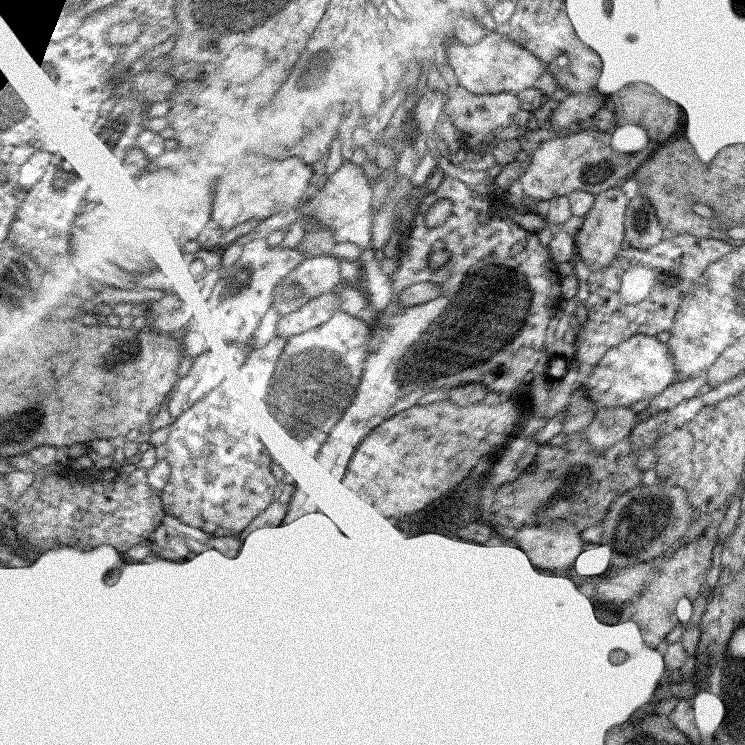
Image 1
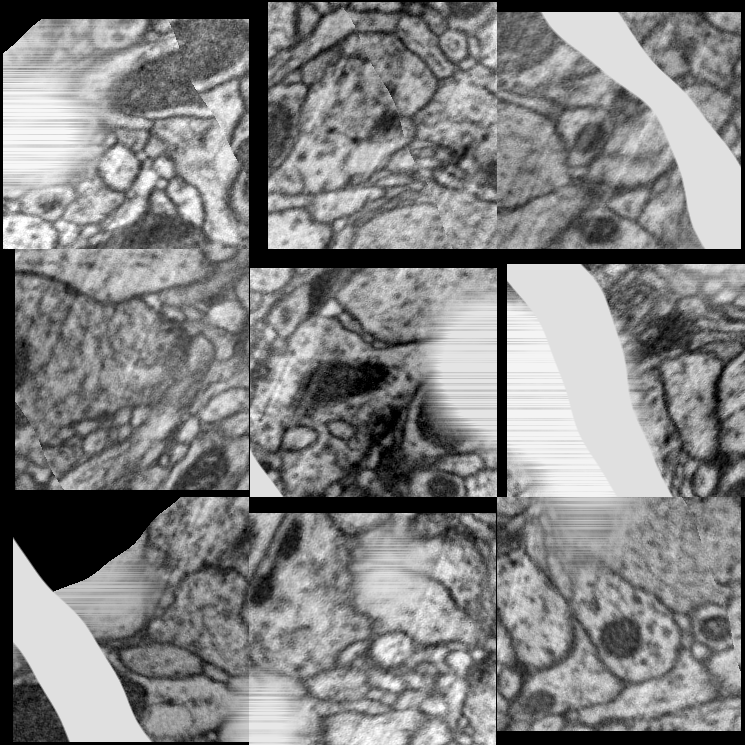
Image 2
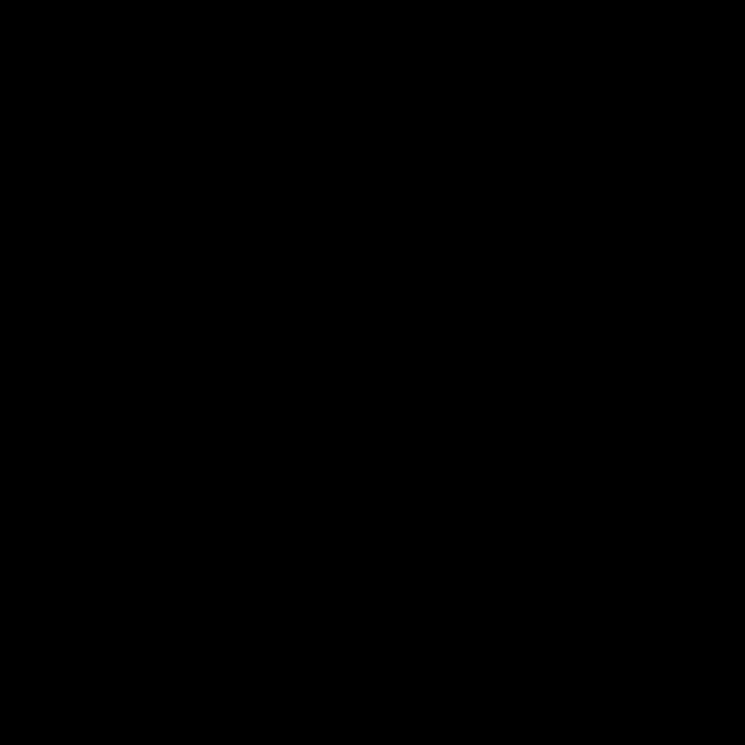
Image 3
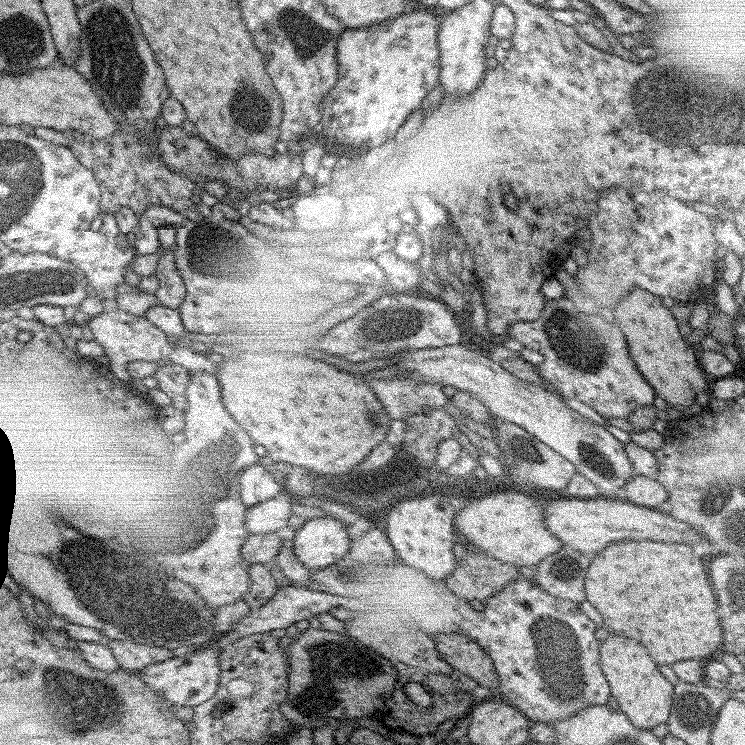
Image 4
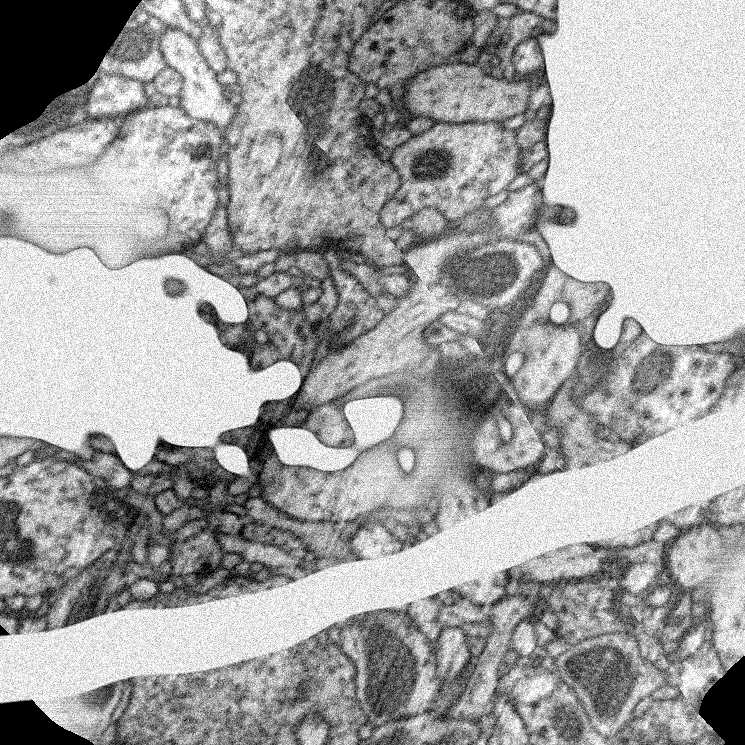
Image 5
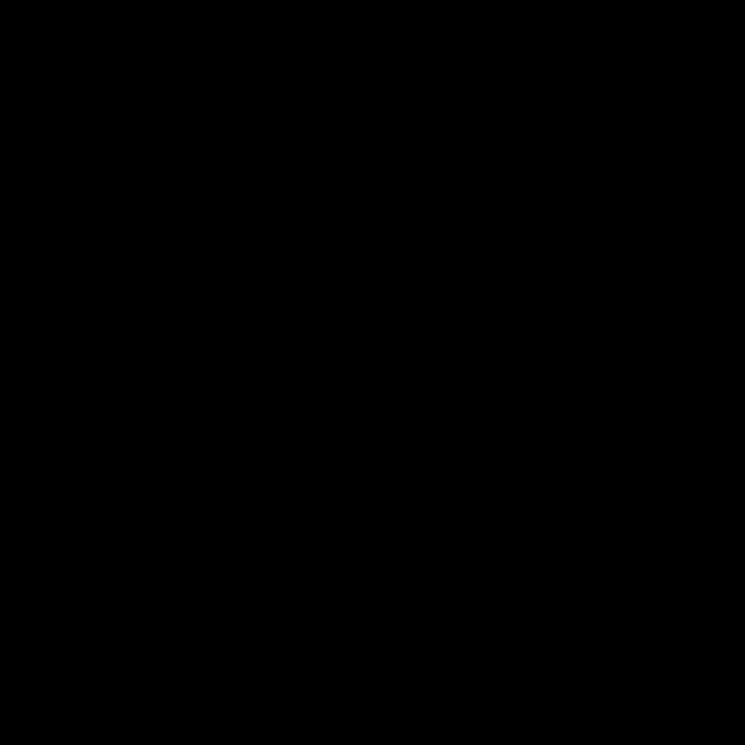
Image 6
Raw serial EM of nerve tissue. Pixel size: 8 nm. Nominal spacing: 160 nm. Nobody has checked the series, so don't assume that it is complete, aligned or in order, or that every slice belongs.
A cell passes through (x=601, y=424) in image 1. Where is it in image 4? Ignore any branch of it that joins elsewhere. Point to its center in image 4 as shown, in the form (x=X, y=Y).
(x=354, y=579)

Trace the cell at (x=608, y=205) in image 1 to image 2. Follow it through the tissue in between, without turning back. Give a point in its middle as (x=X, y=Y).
(x=643, y=147)

